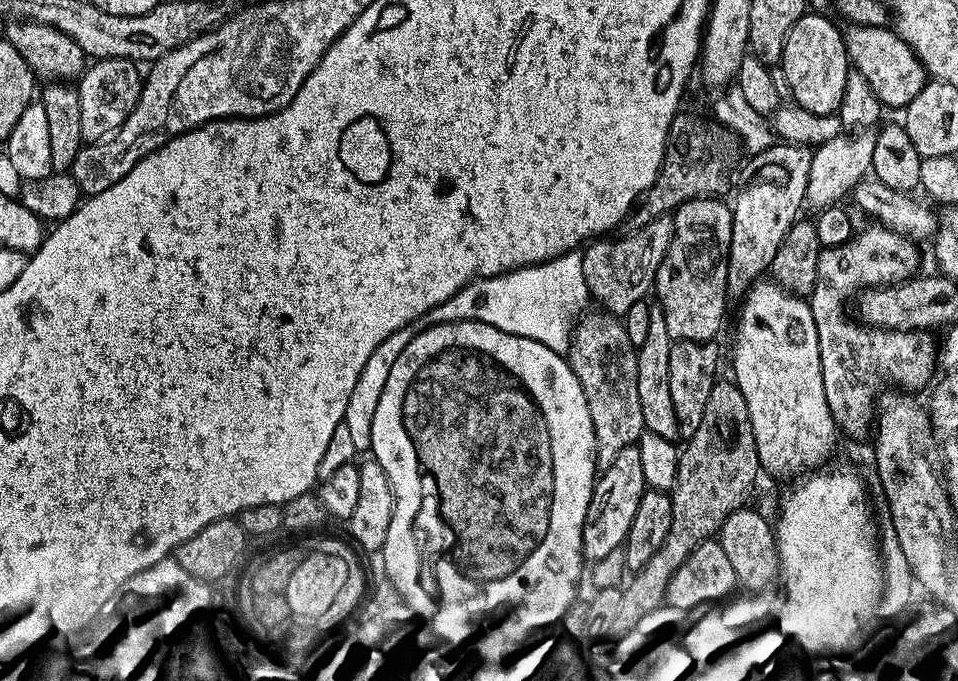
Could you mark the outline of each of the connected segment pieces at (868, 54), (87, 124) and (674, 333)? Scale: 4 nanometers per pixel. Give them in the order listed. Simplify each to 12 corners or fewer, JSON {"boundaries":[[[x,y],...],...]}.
{"boundaries":[[[891,27],[844,32],[881,105],[907,109],[926,73]],[[131,60],[89,63],[78,81],[82,138],[99,144],[140,97]],[[732,209],[672,216],[654,285],[670,338],[715,341],[728,312]]]}

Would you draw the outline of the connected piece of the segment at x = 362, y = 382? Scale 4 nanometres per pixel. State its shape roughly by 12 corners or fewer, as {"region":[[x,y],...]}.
{"region":[[582,255],[472,280],[366,358],[344,423],[371,449],[390,366],[432,324],[473,320],[564,354],[589,307]]}

